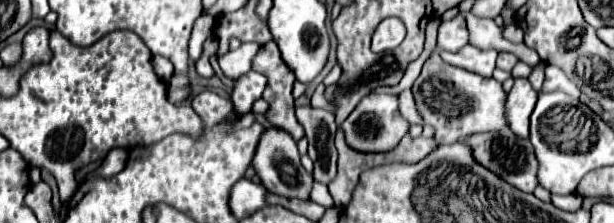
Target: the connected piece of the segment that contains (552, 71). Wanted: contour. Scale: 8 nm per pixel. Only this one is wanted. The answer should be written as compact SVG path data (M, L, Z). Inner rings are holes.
M547 66L545 68L545 84L543 84L545 92L553 92L553 90L561 90L567 92L571 96L581 96L581 90L577 88L575 82L571 82L571 78L567 78L567 74L563 70L559 70L557 66Z

